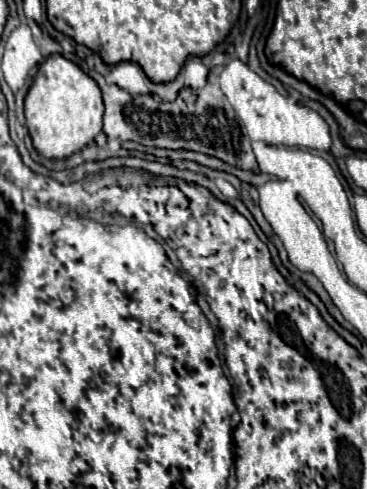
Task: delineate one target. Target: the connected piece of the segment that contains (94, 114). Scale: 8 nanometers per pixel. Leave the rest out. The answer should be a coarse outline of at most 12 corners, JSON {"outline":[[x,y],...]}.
{"outline":[[54,54],[24,100],[34,148],[64,160],[102,132],[98,84]]}

